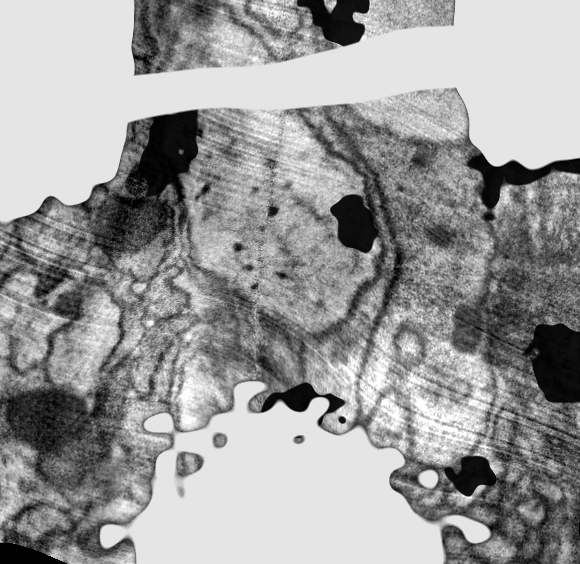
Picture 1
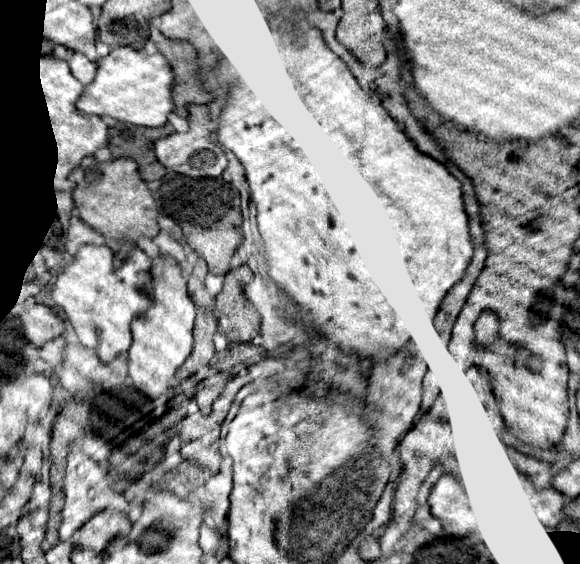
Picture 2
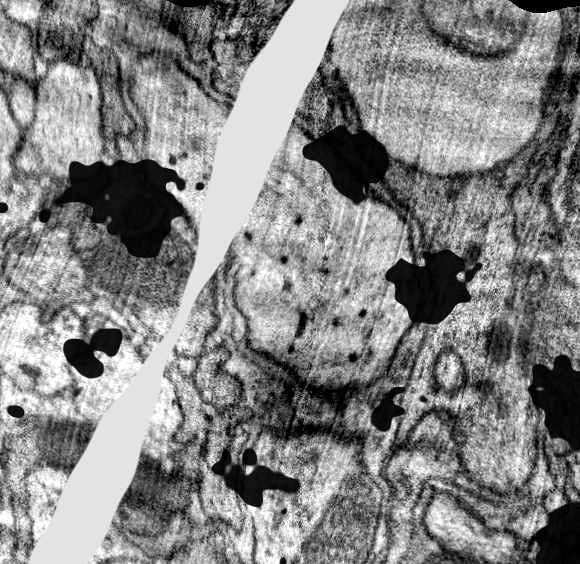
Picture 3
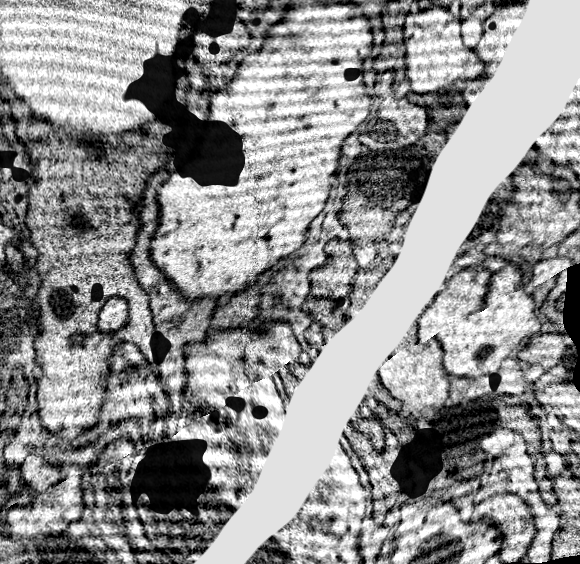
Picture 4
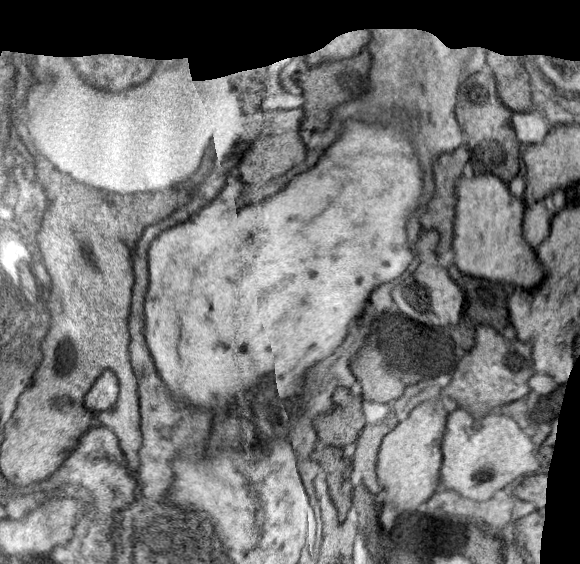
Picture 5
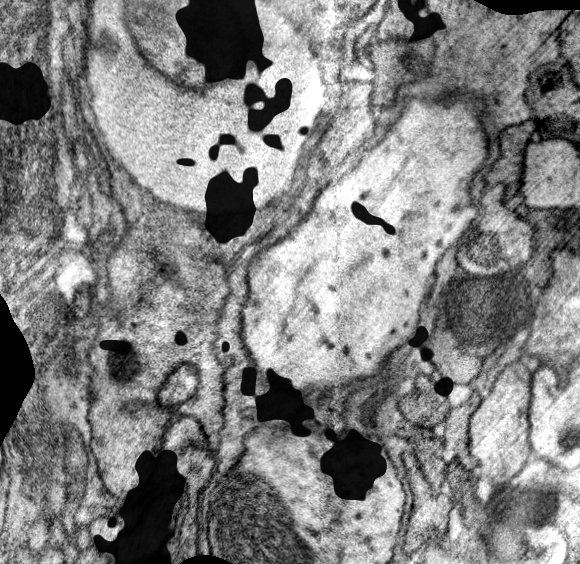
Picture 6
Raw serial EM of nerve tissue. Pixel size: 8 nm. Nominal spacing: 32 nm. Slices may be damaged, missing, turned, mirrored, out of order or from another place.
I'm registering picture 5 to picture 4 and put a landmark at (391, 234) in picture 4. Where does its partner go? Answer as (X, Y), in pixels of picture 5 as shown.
(400, 401)

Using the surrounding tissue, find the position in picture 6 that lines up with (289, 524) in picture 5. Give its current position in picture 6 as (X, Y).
(378, 519)

